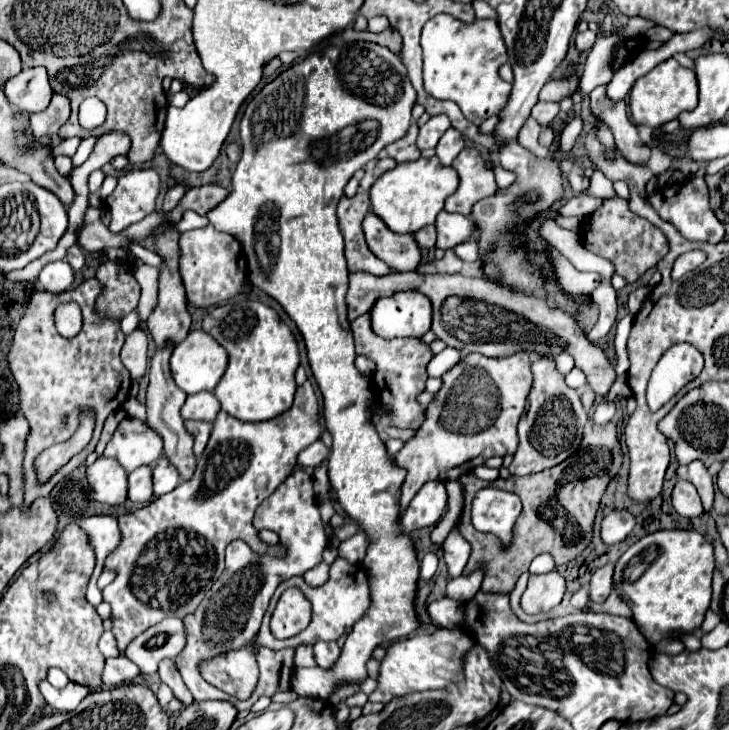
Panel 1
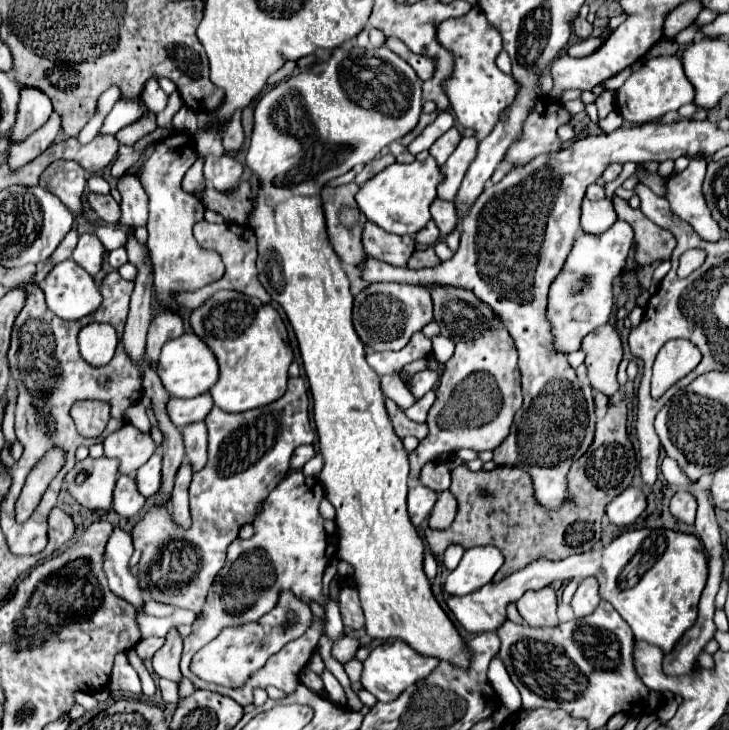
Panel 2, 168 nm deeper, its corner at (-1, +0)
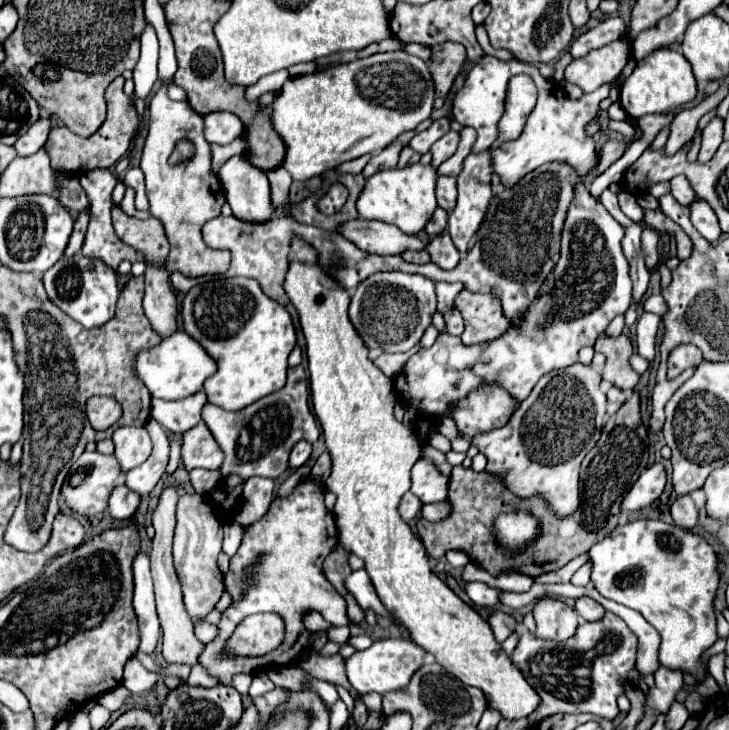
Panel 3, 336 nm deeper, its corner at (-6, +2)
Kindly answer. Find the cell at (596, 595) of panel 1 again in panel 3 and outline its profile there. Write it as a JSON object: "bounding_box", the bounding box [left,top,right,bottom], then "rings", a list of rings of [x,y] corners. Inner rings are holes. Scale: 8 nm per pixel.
{"bounding_box":[574,596,606,622],"rings":[[[580,596],[580,598],[576,598],[574,610],[578,612],[578,616],[580,616],[582,620],[588,620],[588,622],[594,622],[594,620],[602,618],[604,612],[606,612],[606,610],[604,610],[596,600],[592,600],[590,596]]]}

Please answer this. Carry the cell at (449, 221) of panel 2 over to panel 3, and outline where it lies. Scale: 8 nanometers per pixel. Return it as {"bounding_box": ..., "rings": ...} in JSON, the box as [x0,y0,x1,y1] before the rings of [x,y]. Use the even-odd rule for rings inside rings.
{"bounding_box":[436,176,456,212],"rings":[[[440,176],[436,184],[436,198],[442,210],[452,212],[456,206],[456,180],[450,180],[448,176]]]}

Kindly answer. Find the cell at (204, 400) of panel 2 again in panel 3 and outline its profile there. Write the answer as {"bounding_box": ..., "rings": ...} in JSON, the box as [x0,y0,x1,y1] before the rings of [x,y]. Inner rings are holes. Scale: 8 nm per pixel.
{"bounding_box":[150,392,208,434],"rings":[[[196,392],[186,400],[166,402],[160,398],[152,398],[150,416],[162,424],[172,434],[184,434],[186,430],[194,428],[202,420],[202,408],[208,402],[206,392]]]}

